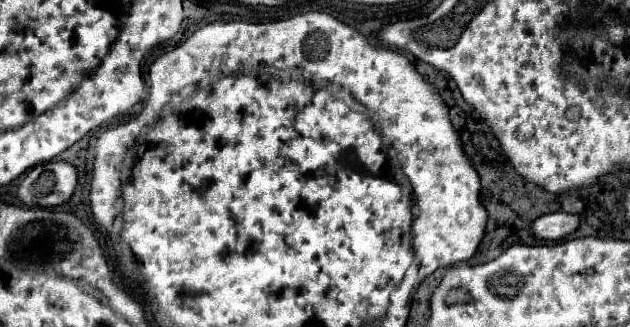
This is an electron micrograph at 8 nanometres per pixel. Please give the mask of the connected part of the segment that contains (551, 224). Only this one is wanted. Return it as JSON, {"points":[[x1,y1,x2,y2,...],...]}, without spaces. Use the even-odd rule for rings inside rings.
{"points":[[551,213,543,215,537,221,531,223,531,233,537,239,549,239,549,241,559,241,567,235,571,235,581,223,579,215,571,213]]}

